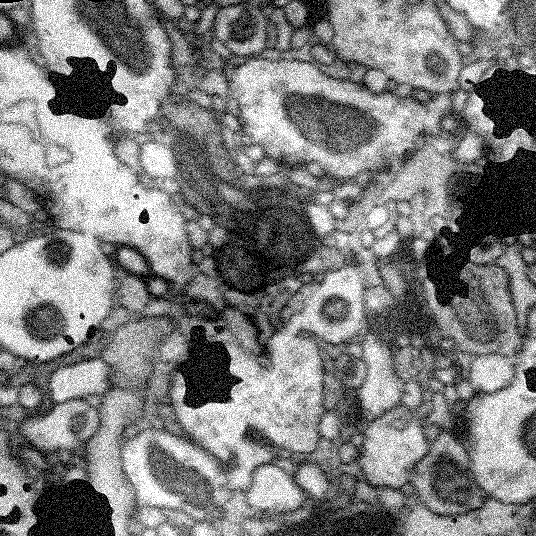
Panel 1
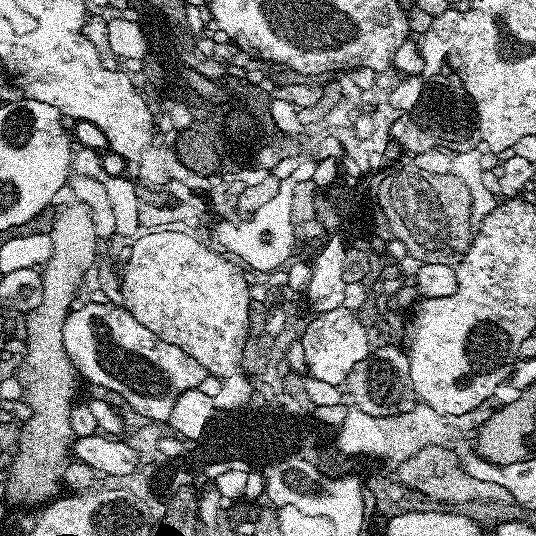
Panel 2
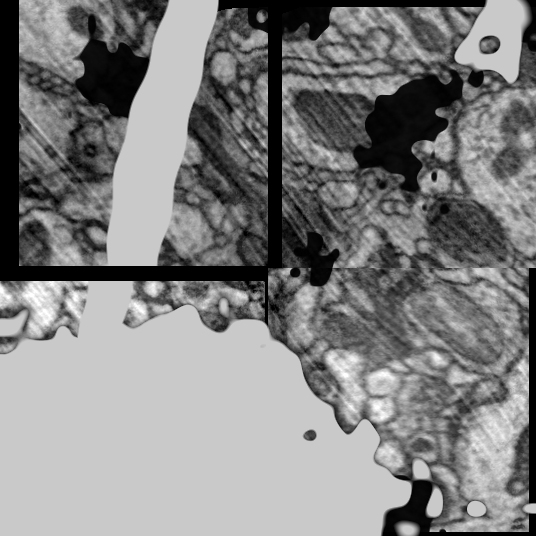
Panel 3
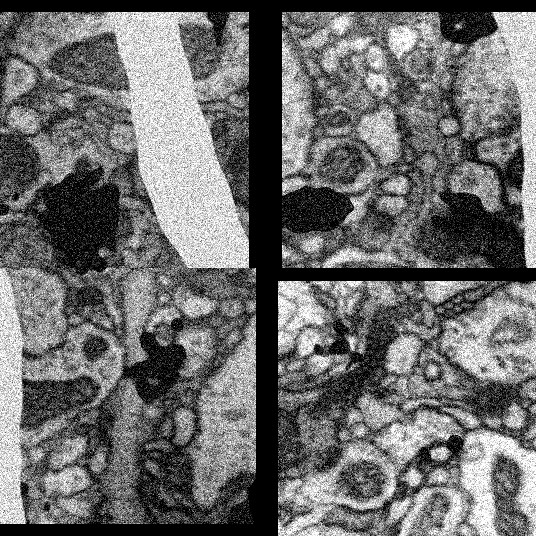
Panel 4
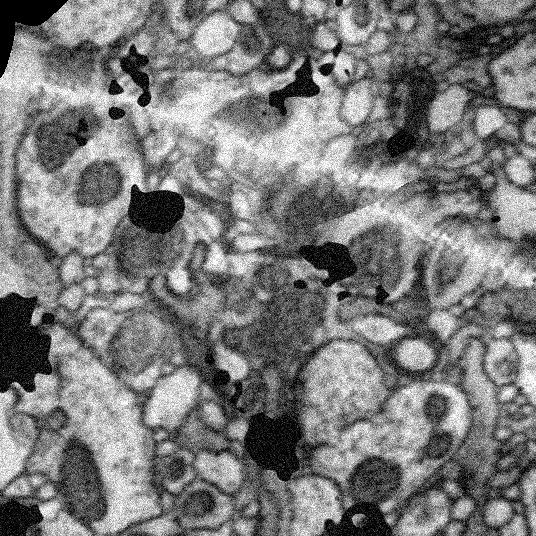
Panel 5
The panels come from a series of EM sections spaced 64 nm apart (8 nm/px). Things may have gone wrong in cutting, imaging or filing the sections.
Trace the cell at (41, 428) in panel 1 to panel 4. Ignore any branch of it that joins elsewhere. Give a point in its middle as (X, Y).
(161, 326)

